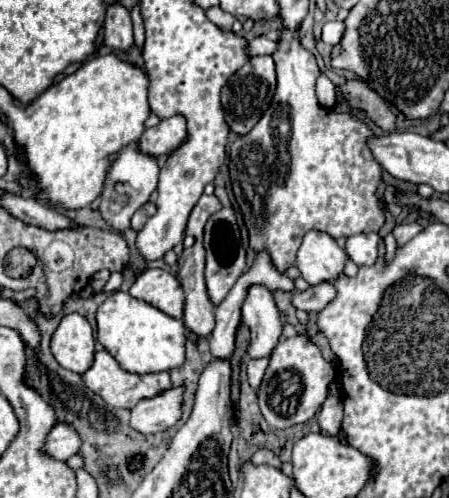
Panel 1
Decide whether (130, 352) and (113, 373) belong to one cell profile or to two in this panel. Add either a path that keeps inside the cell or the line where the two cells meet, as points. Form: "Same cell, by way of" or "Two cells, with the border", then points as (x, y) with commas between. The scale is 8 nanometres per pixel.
Two cells, with the border (105, 350), (117, 360), (123, 370), (133, 374), (143, 375), (169, 371)

